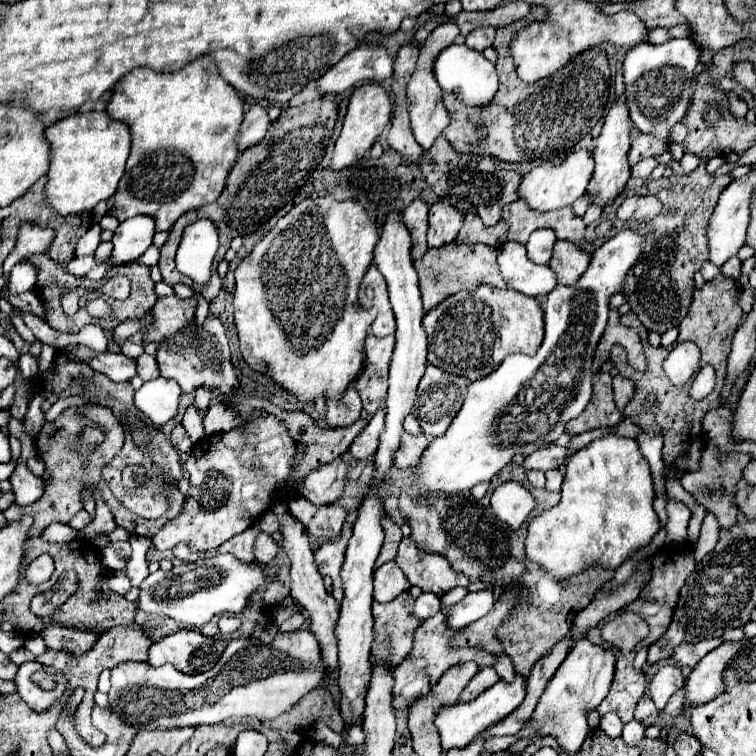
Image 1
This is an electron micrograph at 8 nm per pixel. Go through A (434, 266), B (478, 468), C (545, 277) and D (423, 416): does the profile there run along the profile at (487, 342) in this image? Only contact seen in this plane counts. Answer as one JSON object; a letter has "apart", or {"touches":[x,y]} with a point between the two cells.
{"A":{"touches":[468,291]},"B":{"touches":[518,352]},"C":{"touches":[521,292]},"D":{"touches":[450,372]}}

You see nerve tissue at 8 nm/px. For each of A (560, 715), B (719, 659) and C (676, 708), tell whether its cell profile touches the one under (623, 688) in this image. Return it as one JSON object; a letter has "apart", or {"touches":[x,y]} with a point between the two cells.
{"A":{"touches":[611,683]},"B":"apart","C":"apart"}

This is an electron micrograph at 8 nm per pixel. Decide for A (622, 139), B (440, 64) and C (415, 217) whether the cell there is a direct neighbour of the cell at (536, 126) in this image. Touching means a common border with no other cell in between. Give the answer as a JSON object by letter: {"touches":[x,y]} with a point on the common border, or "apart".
{"A":{"touches":[606,109]},"B":{"touches":[481,104]},"C":"apart"}

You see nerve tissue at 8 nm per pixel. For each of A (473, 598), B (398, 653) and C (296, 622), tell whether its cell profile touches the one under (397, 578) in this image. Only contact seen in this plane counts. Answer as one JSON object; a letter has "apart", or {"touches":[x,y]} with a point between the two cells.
{"A":"apart","B":{"touches":[389,601]},"C":"apart"}

